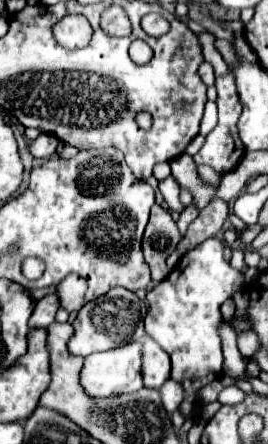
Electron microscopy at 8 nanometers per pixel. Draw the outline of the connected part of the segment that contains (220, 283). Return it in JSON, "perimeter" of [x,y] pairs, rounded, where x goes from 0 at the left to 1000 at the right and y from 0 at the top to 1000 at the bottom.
{"perimeter":[[[780,536],[705,563],[646,613],[549,658],[556,707],[541,716],[541,748],[638,802],[638,851],[675,860],[698,901],[675,910],[683,932],[705,941],[735,914],[735,883],[825,847],[832,797],[817,734],[832,712],[817,689],[892,653],[914,631],[899,613],[869,608],[832,577],[832,545]]]}

